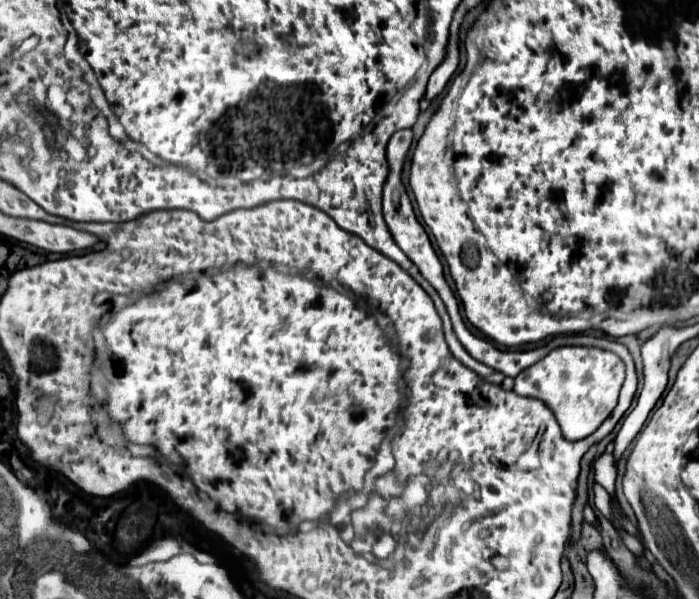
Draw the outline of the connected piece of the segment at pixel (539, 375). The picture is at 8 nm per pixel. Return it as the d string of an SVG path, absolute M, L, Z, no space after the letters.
M561 346L523 370L515 378L515 392L543 400L553 410L563 436L575 442L593 434L613 412L623 380L625 364L617 354L591 346Z

